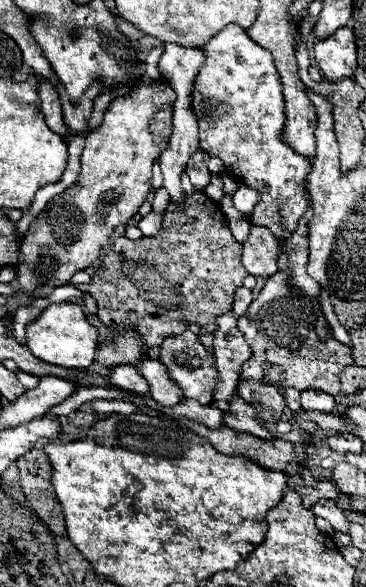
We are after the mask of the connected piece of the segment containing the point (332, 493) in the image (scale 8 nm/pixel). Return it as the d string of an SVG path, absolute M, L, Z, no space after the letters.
M318 481L315 486L302 486L302 488L314 488L320 492L320 496L325 499L335 500L339 496L339 490L332 481Z

